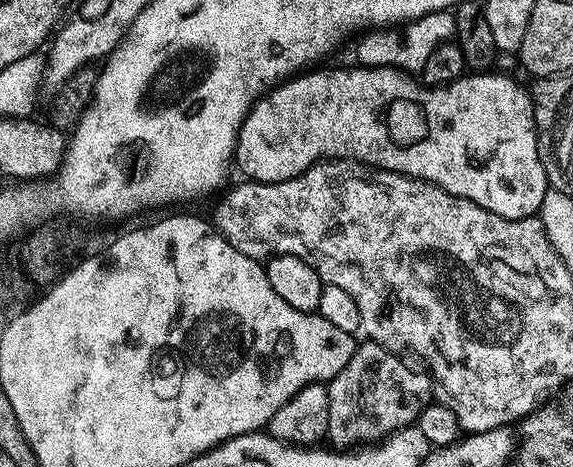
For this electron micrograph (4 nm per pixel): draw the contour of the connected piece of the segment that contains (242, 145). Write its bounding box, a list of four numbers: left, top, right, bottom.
[233,66,549,220]

